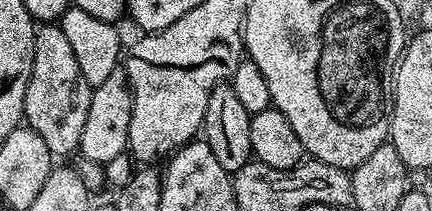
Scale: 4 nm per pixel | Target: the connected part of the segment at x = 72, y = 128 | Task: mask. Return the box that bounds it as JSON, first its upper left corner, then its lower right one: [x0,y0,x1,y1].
[24,23,93,159]

